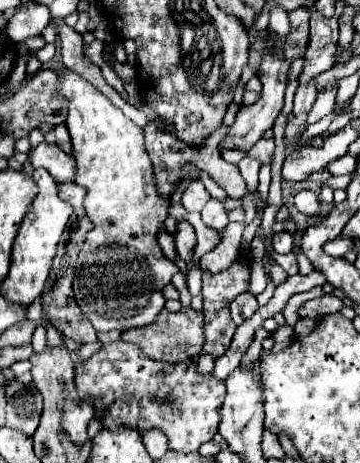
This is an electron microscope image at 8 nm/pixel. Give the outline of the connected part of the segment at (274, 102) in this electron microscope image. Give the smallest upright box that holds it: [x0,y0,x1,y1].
[221,48,291,150]

